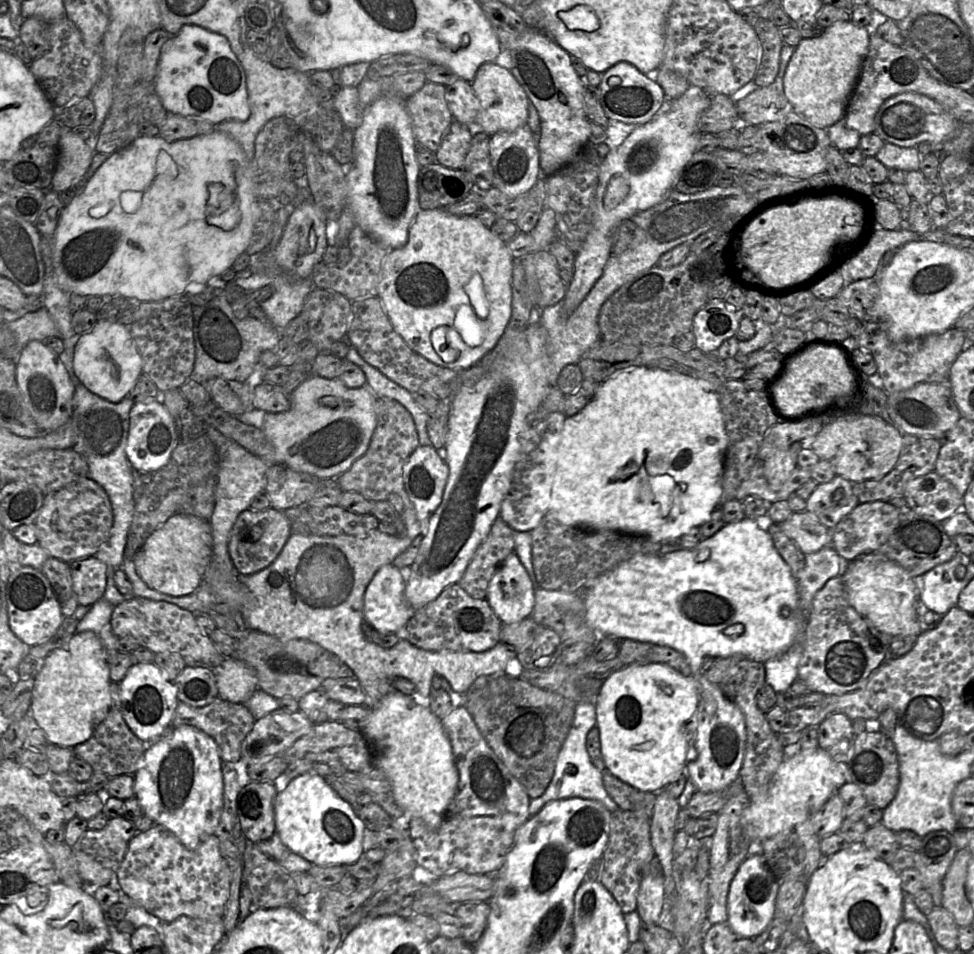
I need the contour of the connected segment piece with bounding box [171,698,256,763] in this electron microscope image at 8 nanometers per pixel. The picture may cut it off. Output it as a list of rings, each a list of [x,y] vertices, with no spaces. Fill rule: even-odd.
[[[221,698],[215,699],[203,707],[194,707],[178,702],[172,726],[174,729],[182,725],[191,725],[211,736],[218,745],[223,762],[238,762],[241,758],[241,745],[252,730],[256,719],[242,703],[234,703]]]

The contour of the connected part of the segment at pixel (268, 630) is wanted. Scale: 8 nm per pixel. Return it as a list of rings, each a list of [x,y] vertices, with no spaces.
[[[405,489],[399,493],[403,503],[401,517],[404,521],[406,536],[386,535],[379,530],[362,536],[330,537],[292,533],[280,554],[269,566],[251,575],[240,575],[240,581],[245,586],[245,602],[239,613],[247,626],[252,630],[282,640],[305,640],[315,643],[336,655],[354,672],[355,678],[366,694],[364,705],[368,708],[376,707],[387,694],[399,692],[392,688],[392,681],[395,678],[405,678],[411,681],[416,688],[416,692],[412,696],[419,704],[430,707],[429,696],[433,676],[443,676],[448,680],[455,693],[465,694],[479,677],[503,674],[511,660],[516,659],[519,662],[518,653],[507,649],[500,643],[483,652],[433,652],[414,646],[406,638],[400,638],[394,647],[384,649],[365,637],[363,605],[367,586],[382,566],[393,564],[395,558],[410,546],[413,539],[418,535],[425,534],[427,530],[427,523],[423,524],[418,521]]]

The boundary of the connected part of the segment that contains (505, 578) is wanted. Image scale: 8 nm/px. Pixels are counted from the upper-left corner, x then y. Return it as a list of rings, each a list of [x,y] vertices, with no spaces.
[[[510,553],[493,574],[486,600],[503,625],[520,622],[532,614],[535,589],[516,553]]]

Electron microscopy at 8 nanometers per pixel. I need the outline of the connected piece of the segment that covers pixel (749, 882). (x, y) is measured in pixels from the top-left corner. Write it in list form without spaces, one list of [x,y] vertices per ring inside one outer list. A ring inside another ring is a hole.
[[[752,852],[740,864],[729,887],[727,923],[738,938],[755,938],[776,916],[776,897],[780,882],[776,879],[760,852]]]

